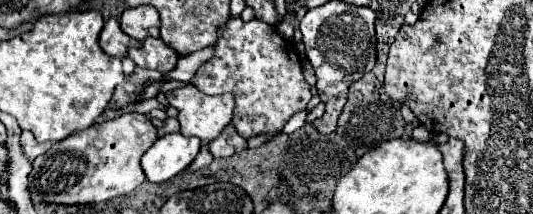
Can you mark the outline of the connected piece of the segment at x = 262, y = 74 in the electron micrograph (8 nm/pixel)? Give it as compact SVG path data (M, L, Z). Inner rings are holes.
M230 17L226 21L226 25L218 31L212 59L208 59L196 71L190 85L198 87L206 95L232 93L236 99L232 125L244 139L258 133L278 135L286 121L296 111L304 111L312 99L294 43L280 37L276 27L256 17L248 23L244 23L240 17Z

